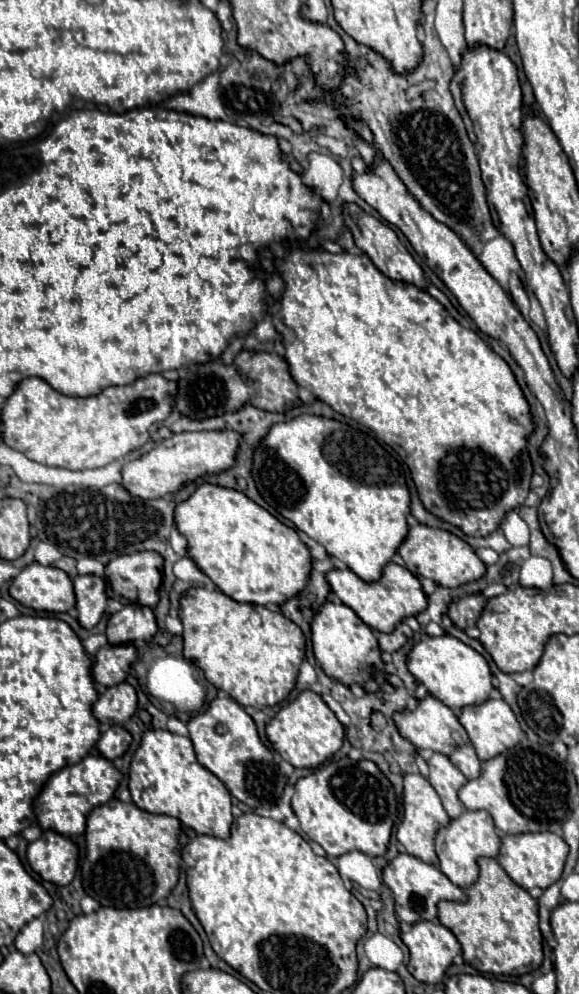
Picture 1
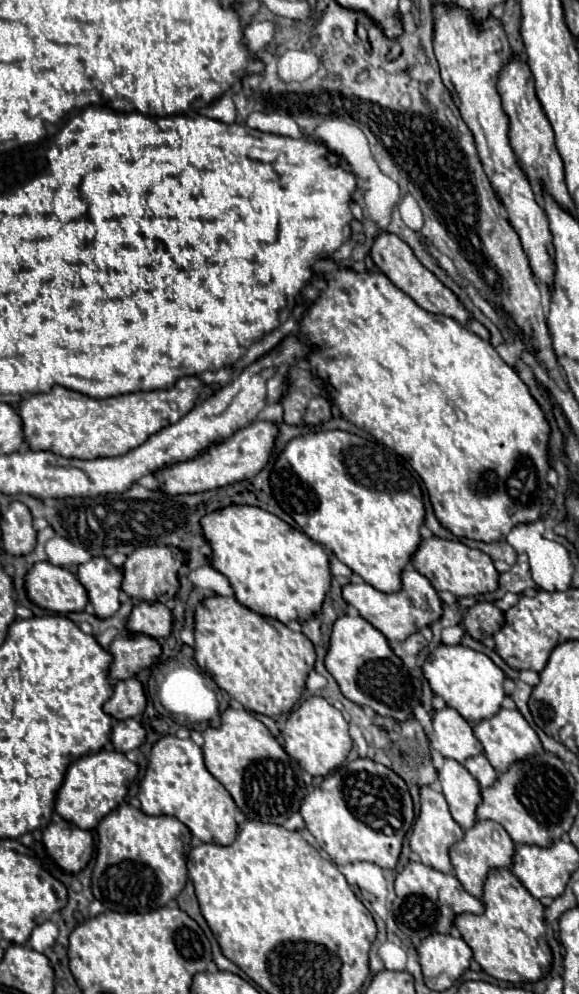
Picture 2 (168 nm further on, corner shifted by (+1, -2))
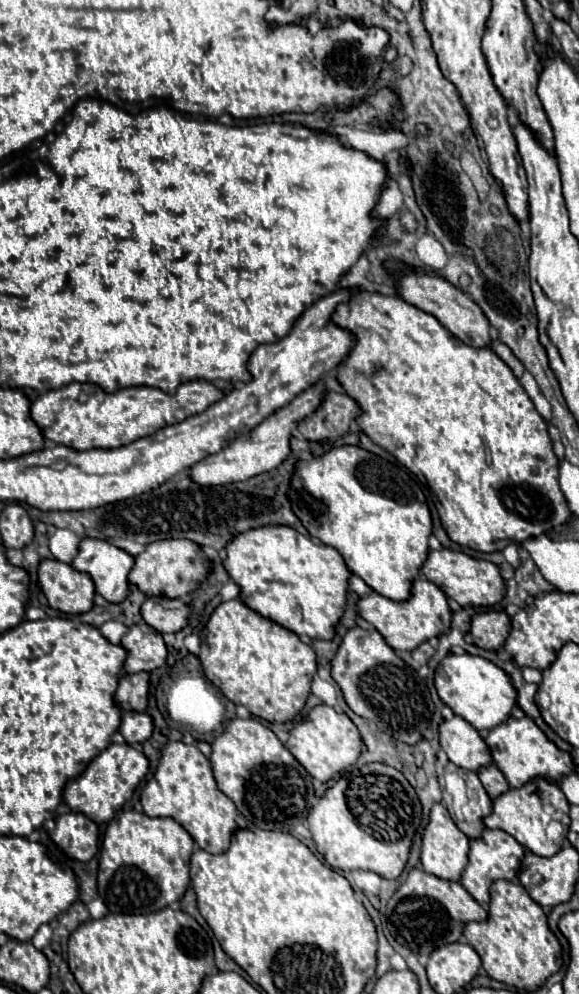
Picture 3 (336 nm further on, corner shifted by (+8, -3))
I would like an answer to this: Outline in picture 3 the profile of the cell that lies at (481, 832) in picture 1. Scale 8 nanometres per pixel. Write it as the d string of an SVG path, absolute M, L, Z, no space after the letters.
M483 829L479 839L469 841L469 863L467 863L459 883L469 891L469 895L477 903L487 905L491 883L497 881L497 879L515 881L523 855L525 855L525 849L511 835L507 835L505 831L501 831L501 829Z

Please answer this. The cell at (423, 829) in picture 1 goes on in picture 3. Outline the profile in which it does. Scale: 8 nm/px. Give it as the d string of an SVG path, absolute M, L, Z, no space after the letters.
M433 803L429 823L427 823L427 827L423 829L423 835L421 835L421 863L423 863L423 869L431 875L441 877L441 879L457 881L459 871L463 871L463 863L467 863L467 843L469 843L469 839L457 829L457 825L449 817L449 811L445 809L445 805L443 803Z

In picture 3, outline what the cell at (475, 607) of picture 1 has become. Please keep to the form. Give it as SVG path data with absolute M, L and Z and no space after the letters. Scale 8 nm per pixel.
M491 609L491 611L481 611L473 615L469 633L475 645L479 645L481 649L495 651L495 649L501 649L503 641L509 635L509 629L511 629L511 623L507 613Z

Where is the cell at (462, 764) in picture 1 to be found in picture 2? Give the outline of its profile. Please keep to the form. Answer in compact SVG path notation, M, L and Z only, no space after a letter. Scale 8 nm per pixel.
M478 754L478 756L470 758L470 760L466 760L464 766L482 784L482 788L492 786L498 780L498 772L490 766L490 762L488 762L488 758L484 754Z

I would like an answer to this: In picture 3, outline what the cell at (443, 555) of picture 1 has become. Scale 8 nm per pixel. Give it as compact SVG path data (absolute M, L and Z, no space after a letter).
M451 549L429 551L429 557L421 567L421 575L425 575L431 583L435 583L447 597L455 599L461 607L467 607L467 605L489 607L503 599L505 581L499 575L499 567L489 561L483 561L483 559L473 559L459 551L451 551Z

